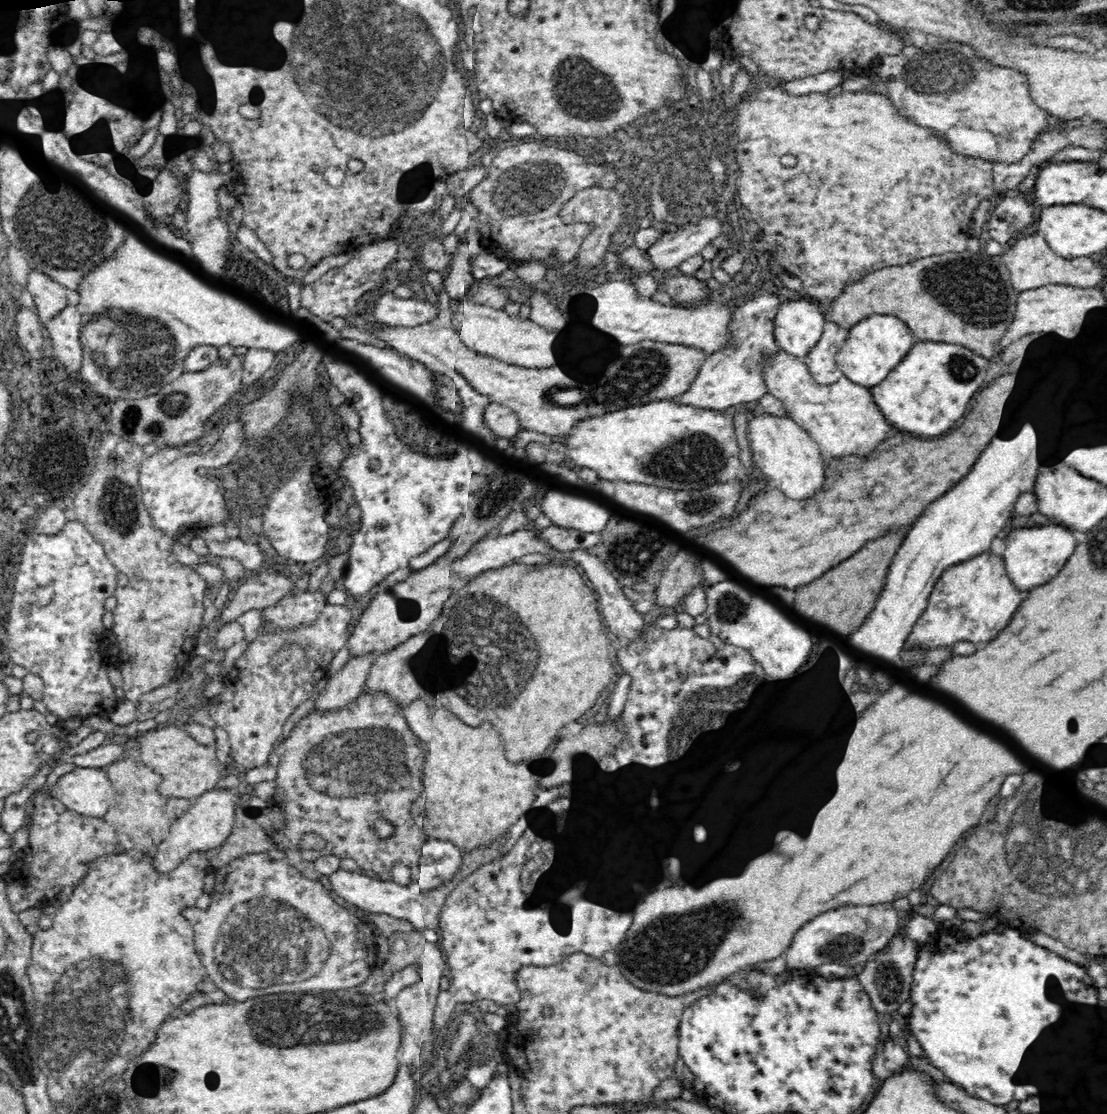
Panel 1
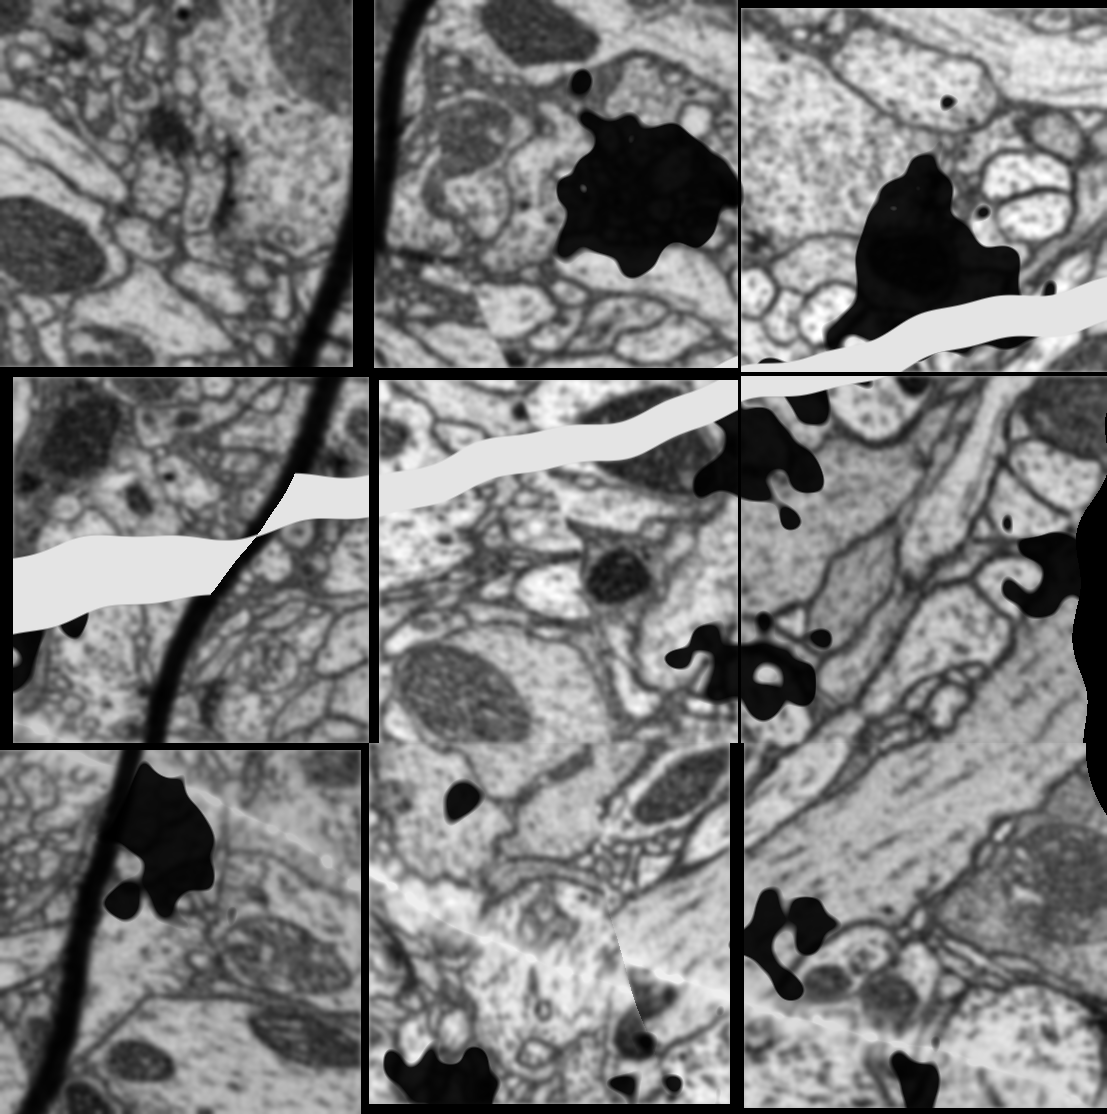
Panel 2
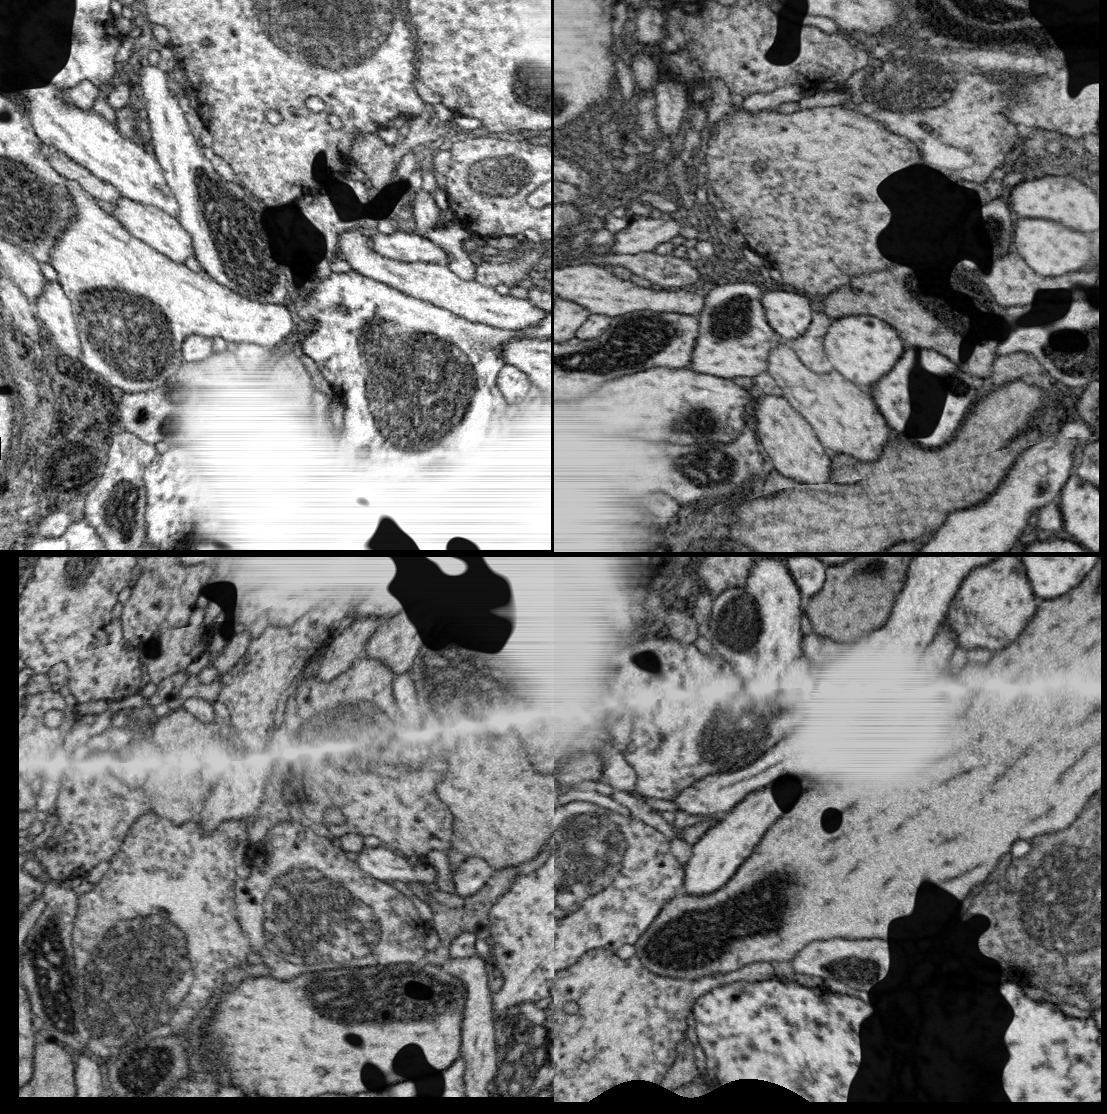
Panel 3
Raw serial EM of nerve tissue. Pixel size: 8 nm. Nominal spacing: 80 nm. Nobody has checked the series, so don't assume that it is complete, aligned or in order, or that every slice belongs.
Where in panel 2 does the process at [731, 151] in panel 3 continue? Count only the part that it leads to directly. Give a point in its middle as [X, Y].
[816, 158]

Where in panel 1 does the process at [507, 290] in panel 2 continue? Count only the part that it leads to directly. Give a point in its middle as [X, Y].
[517, 341]

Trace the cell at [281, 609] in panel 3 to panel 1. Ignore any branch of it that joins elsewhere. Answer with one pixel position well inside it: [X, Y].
[302, 607]

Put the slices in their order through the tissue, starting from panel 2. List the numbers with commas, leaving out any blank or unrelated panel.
2, 1, 3

